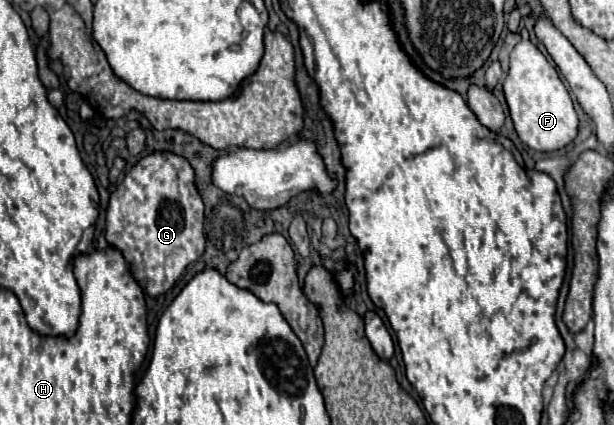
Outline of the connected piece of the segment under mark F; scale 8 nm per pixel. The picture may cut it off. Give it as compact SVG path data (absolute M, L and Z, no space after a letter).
M523 28L520 35L522 41L510 53L510 71L504 79L504 95L510 109L510 117L514 121L514 129L520 141L534 151L548 153L562 149L578 135L578 113L556 69L546 61L538 47L530 43L528 31Z

